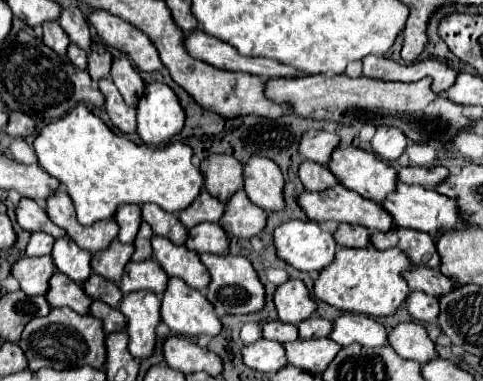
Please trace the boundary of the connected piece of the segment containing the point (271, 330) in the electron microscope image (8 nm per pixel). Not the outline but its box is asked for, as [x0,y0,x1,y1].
[263,320,297,344]

